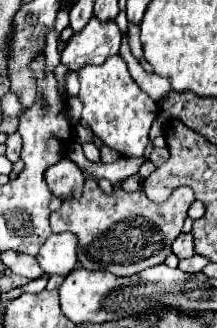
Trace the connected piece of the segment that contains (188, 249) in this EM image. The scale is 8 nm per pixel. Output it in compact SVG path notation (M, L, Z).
M180 234L180 236L172 242L172 252L174 252L178 258L190 258L190 256L194 256L192 234Z

